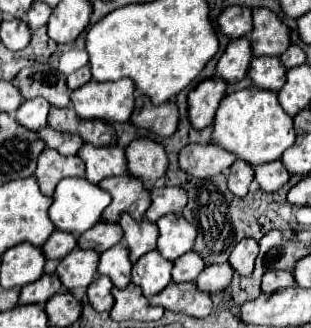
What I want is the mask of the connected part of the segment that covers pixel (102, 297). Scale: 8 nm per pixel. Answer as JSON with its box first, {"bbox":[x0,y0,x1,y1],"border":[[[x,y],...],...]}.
{"bbox":[88,276,114,312],"border":[[[96,276],[94,282],[88,286],[88,302],[90,306],[94,306],[94,310],[104,312],[110,310],[114,304],[114,298],[110,294],[112,290],[112,282],[108,276]]]}

